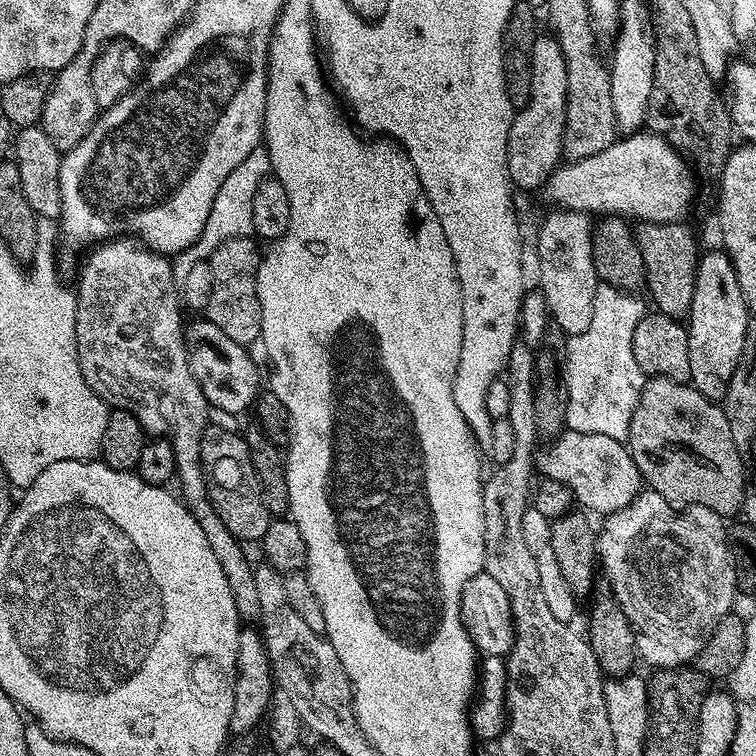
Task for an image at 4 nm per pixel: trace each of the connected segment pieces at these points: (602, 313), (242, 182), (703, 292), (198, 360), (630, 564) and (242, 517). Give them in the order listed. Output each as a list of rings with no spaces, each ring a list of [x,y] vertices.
[[[601,283],[594,294],[594,318],[582,334],[571,337],[564,348],[564,377],[568,391],[568,428],[586,434],[604,434],[627,441],[630,418],[644,389],[645,375],[634,362],[634,329],[646,315],[639,295]]]
[[[261,146],[250,154],[246,154],[246,159],[240,163],[230,174],[226,174],[226,182],[218,190],[218,198],[214,198],[214,206],[210,208],[210,218],[206,220],[206,226],[202,234],[185,252],[175,253],[172,260],[172,272],[177,281],[182,282],[186,274],[190,274],[190,266],[207,261],[208,257],[222,246],[222,242],[233,240],[239,236],[252,236],[252,223],[254,222],[254,192],[258,190],[261,182],[269,179],[272,171],[272,163],[268,157],[268,149]]]
[[[723,250],[705,251],[696,267],[694,298],[691,310],[686,317],[686,327],[690,346],[690,383],[698,390],[698,394],[702,394],[707,400],[723,401],[726,390],[730,386],[730,378],[734,378],[734,370],[742,358],[742,346],[746,342],[749,323],[748,304],[744,301],[742,286],[738,286],[738,274],[734,270],[728,253]]]
[[[196,318],[192,325],[189,323],[185,327],[184,345],[190,370],[215,411],[217,408],[220,412],[244,412],[255,405],[262,391],[262,372],[245,345],[234,342],[234,338],[229,338],[206,318]]]
[[[644,490],[624,509],[605,515],[602,522],[604,529],[601,527],[598,532],[602,576],[636,632],[639,659],[653,664],[651,667],[656,670],[691,665],[714,634],[718,622],[733,611],[732,603],[738,597],[736,564],[724,529],[725,517],[709,508],[688,506],[677,510],[657,492]]]
[[[209,426],[202,434],[200,463],[206,466],[208,499],[212,501],[218,518],[222,518],[226,530],[241,542],[263,541],[274,517],[266,510],[262,486],[258,474],[254,474],[254,462],[250,462],[247,439],[228,428]]]

